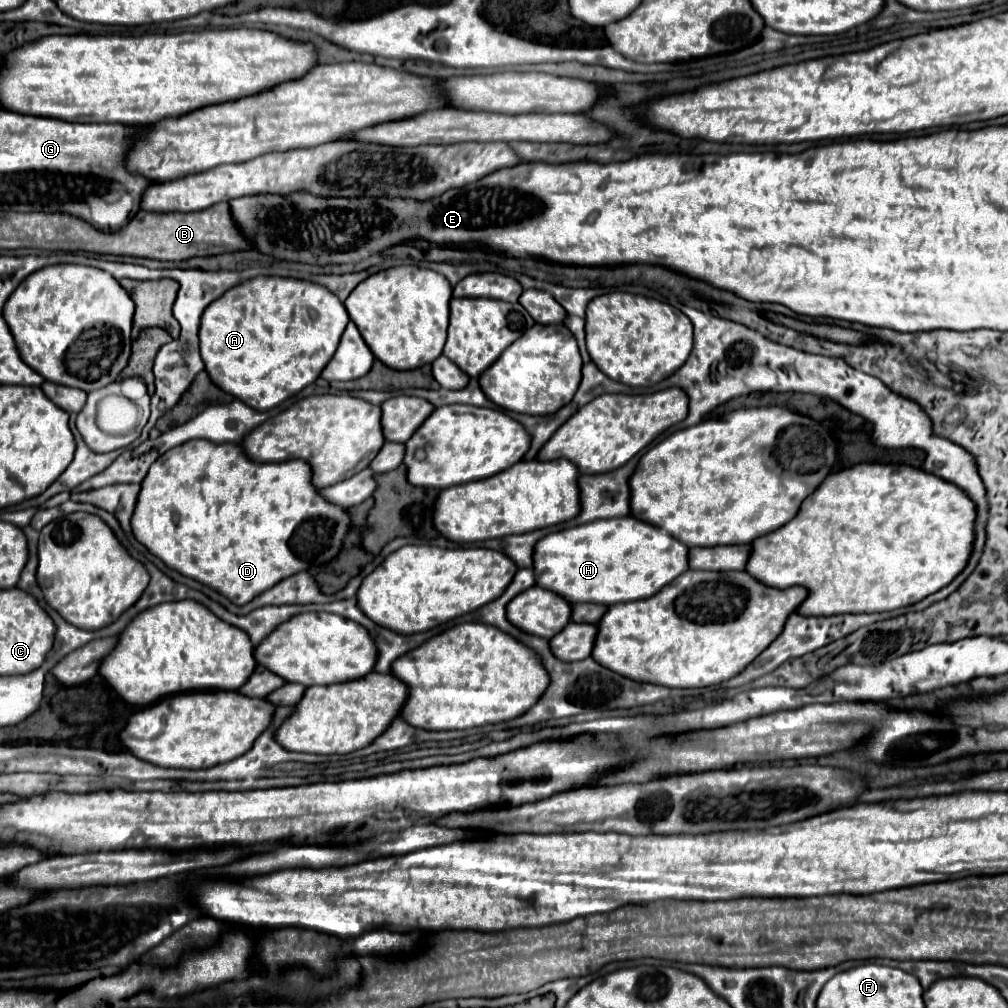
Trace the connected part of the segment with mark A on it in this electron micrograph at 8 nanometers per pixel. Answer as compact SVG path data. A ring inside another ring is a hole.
M258 276L234 286L204 310L200 354L216 386L254 410L266 412L320 376L334 356L348 320L344 304L324 286Z

